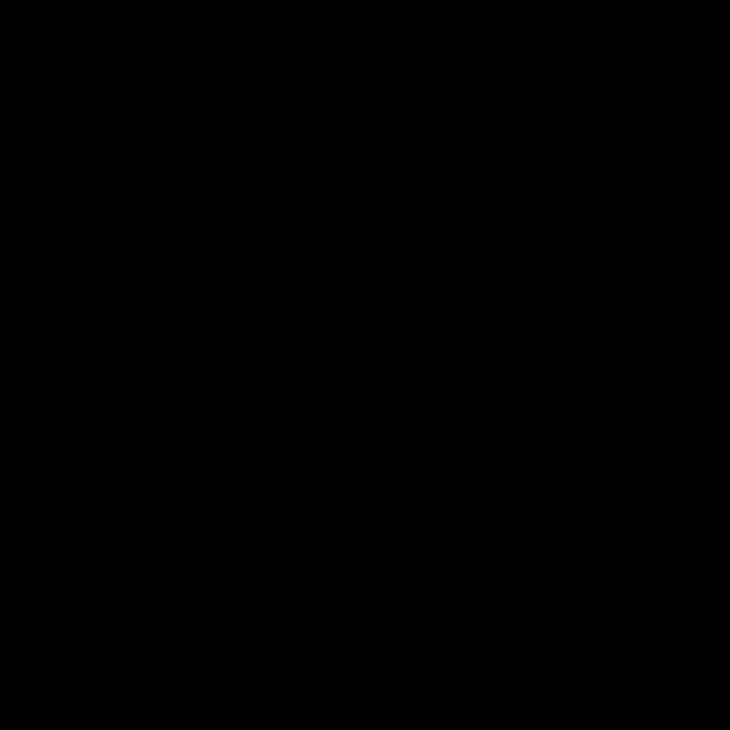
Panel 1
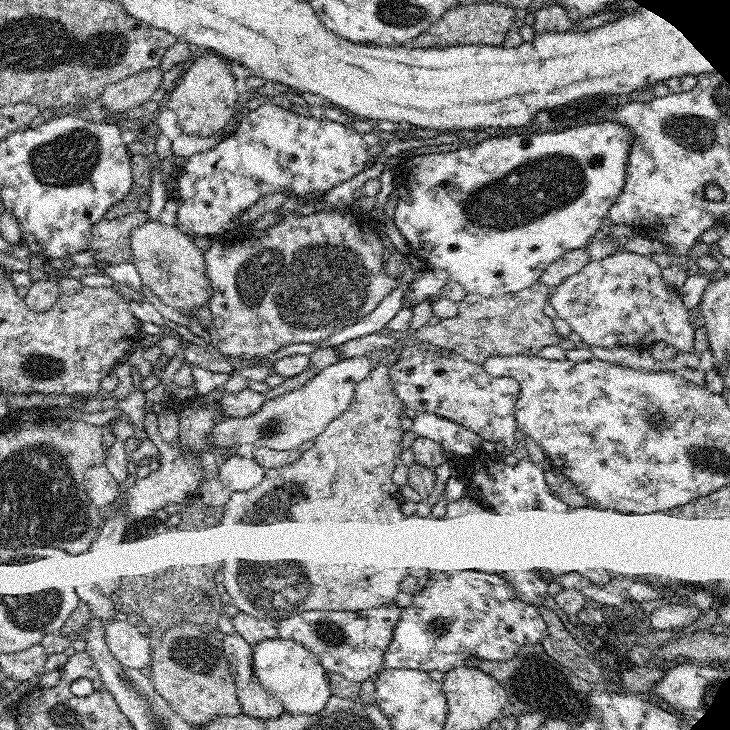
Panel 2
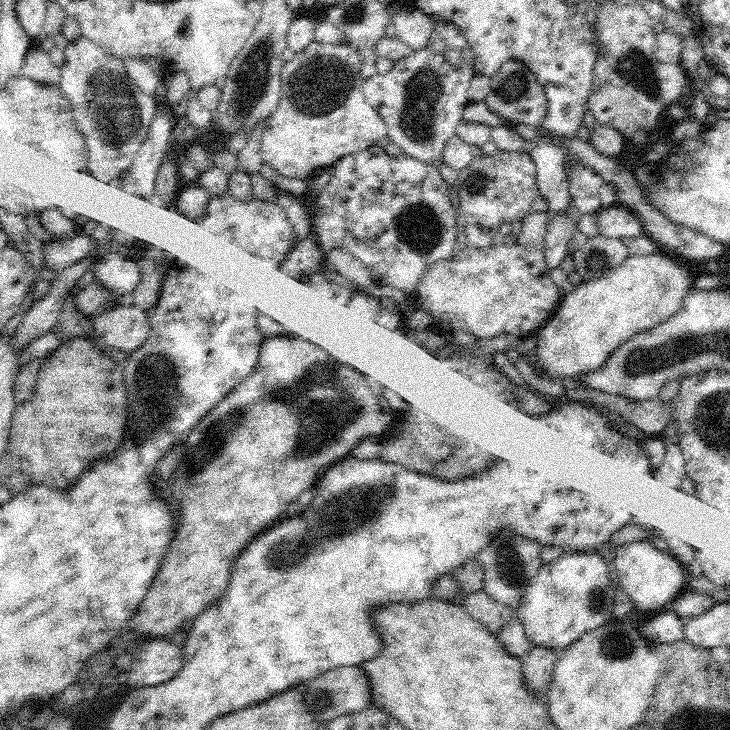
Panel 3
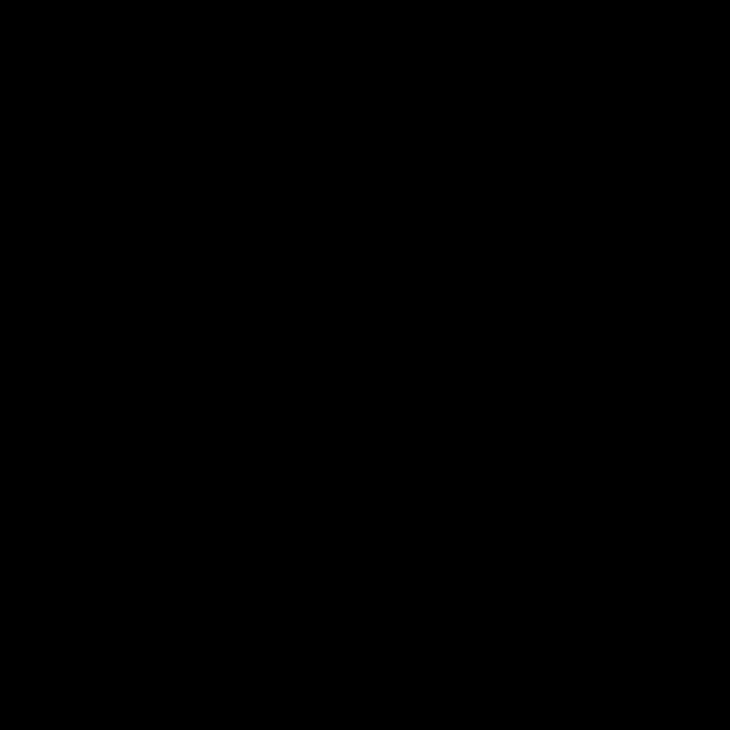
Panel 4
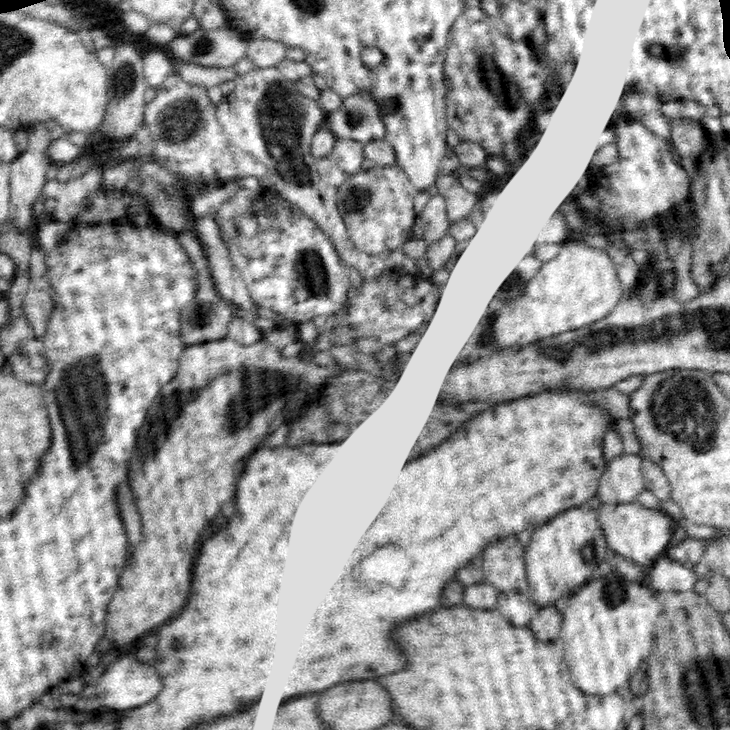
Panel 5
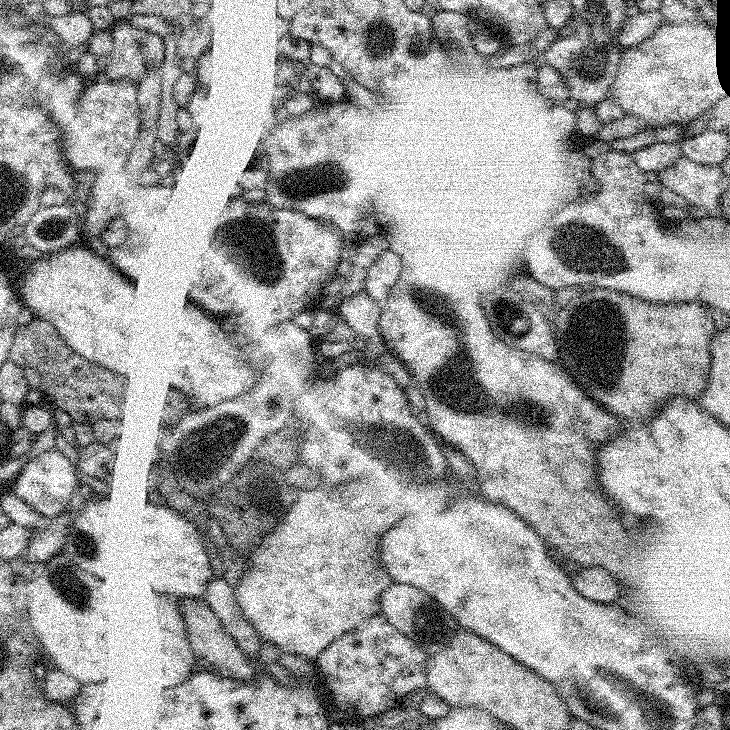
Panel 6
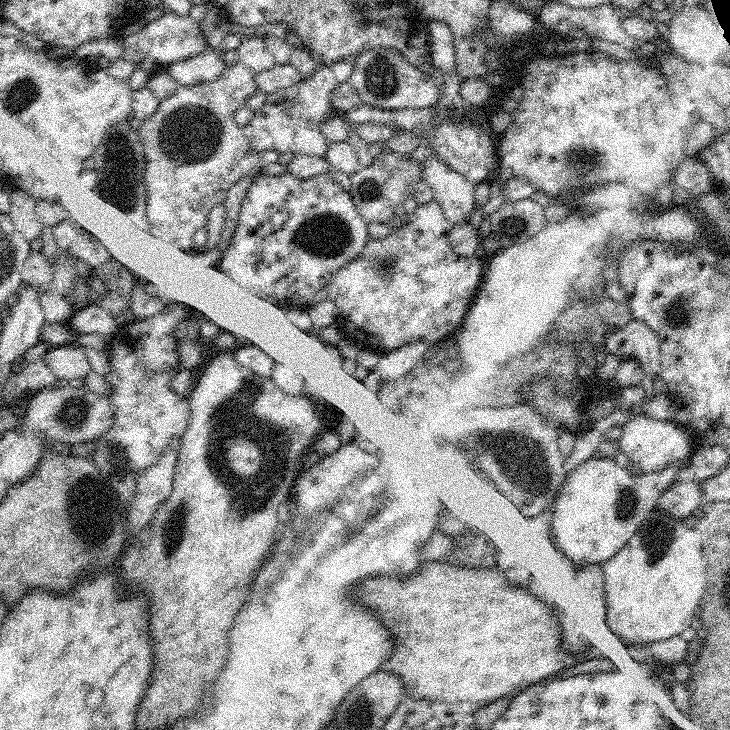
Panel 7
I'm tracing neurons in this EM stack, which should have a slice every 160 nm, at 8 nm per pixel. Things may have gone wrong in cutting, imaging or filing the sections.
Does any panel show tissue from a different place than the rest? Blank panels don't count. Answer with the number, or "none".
2

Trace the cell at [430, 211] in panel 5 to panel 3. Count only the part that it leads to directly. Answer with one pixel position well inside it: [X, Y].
[561, 232]

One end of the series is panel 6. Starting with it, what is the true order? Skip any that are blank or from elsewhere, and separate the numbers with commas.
6, 7, 3, 5

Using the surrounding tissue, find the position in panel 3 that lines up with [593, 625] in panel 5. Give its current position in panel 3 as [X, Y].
[592, 668]

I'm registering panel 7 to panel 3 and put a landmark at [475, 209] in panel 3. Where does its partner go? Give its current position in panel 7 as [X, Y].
[378, 215]

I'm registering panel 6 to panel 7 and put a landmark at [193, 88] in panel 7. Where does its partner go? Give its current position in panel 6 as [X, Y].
[358, 0]

